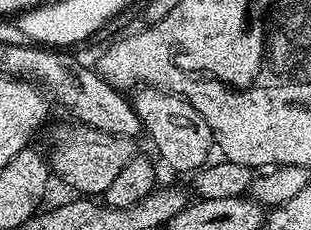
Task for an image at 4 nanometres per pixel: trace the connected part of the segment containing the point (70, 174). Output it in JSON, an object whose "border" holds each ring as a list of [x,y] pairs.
{"border":[[[74,126],[56,129],[55,152],[50,152],[49,166],[56,180],[59,178],[80,196],[102,196],[109,185],[113,185],[117,173],[121,173],[121,169],[125,169],[125,165],[129,165],[131,158],[136,155],[136,144],[125,137],[101,133],[92,127]]]}

